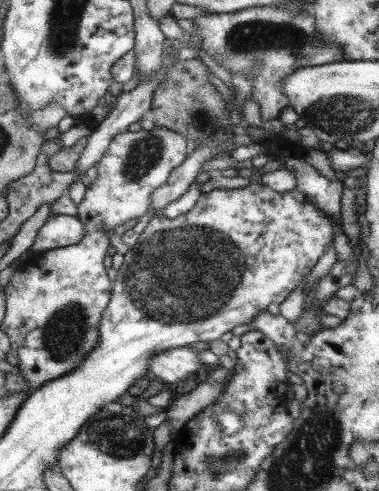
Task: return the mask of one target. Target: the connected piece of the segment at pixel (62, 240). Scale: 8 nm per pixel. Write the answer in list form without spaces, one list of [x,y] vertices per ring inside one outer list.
[[[51,214],[39,230],[30,247],[32,253],[41,253],[63,246],[73,246],[83,241],[85,227],[77,216]]]

